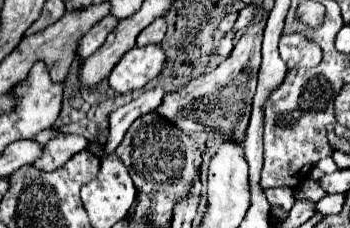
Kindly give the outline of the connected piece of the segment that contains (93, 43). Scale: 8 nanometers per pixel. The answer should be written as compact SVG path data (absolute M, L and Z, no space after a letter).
M107 16L107 18L103 18L101 22L97 22L97 26L93 26L83 38L81 38L81 44L79 44L79 56L83 56L83 58L87 58L87 56L91 56L97 48L101 48L101 44L105 44L105 40L107 40L107 36L109 36L109 32L113 32L113 28L119 24L119 20L113 16Z

